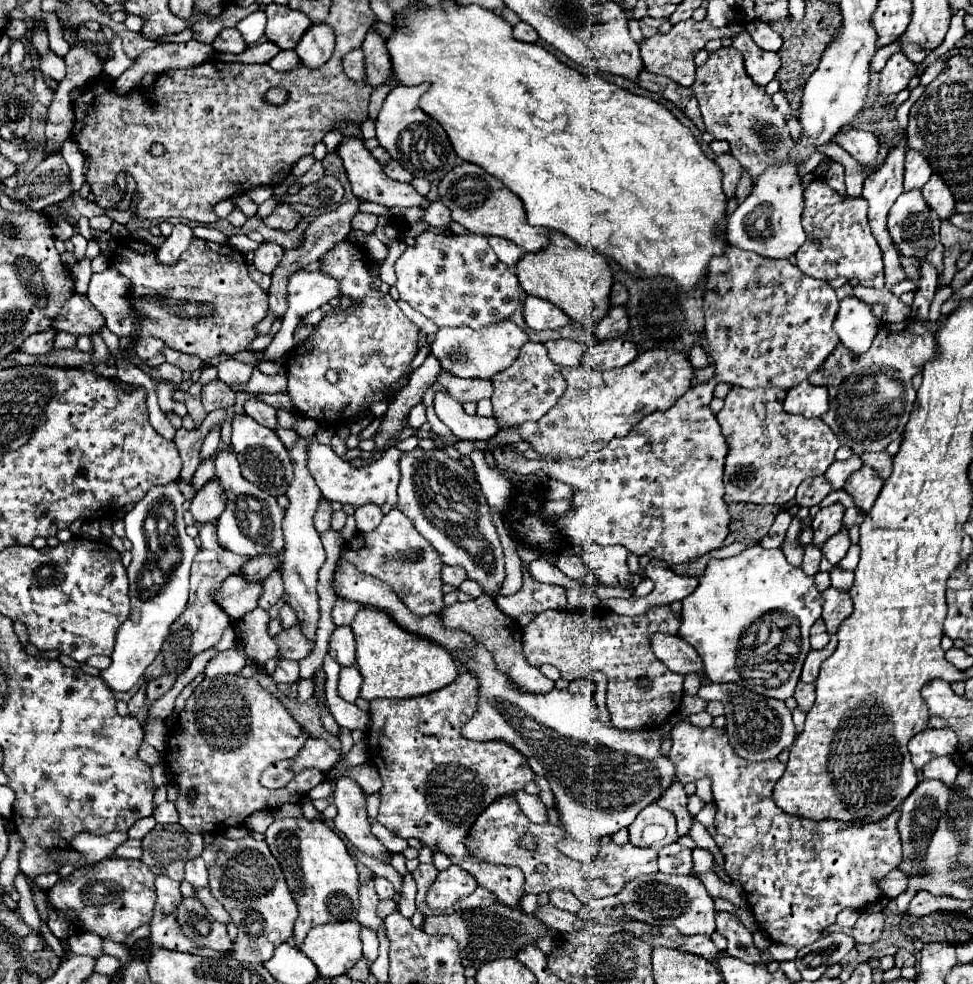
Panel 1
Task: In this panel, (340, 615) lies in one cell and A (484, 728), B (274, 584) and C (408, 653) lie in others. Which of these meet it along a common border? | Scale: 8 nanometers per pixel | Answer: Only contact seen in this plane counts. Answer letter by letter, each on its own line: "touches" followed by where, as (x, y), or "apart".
A: touches (352, 600)
B: apart
C: touches (356, 613)

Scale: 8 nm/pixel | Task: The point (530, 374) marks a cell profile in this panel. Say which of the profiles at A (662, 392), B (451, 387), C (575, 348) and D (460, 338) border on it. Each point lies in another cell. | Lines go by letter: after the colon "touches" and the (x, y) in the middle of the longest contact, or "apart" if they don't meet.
A: touches (553, 405)
B: touches (493, 388)
C: touches (548, 355)
D: touches (511, 363)

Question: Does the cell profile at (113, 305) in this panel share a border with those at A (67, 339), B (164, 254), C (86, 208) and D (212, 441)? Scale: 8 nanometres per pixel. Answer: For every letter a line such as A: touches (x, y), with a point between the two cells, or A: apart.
A: apart
B: apart
C: apart
D: apart

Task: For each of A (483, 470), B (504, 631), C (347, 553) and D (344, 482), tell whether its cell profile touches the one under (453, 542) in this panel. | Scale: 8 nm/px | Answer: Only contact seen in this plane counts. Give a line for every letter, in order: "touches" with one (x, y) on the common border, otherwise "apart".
A: touches (482, 491)
B: touches (488, 596)
C: touches (420, 534)
D: touches (399, 480)

